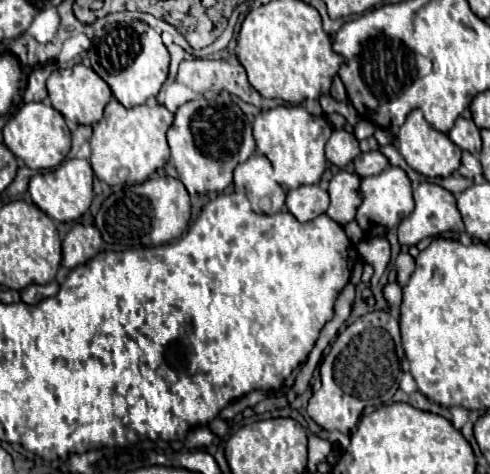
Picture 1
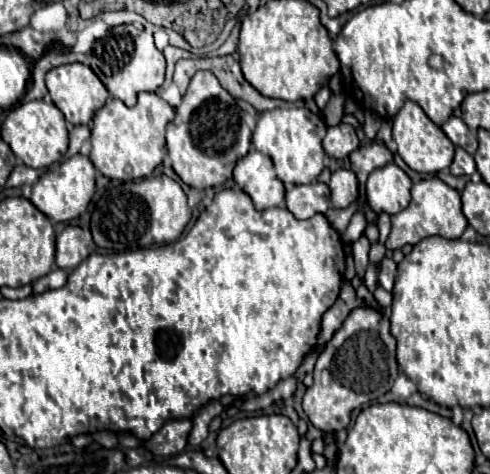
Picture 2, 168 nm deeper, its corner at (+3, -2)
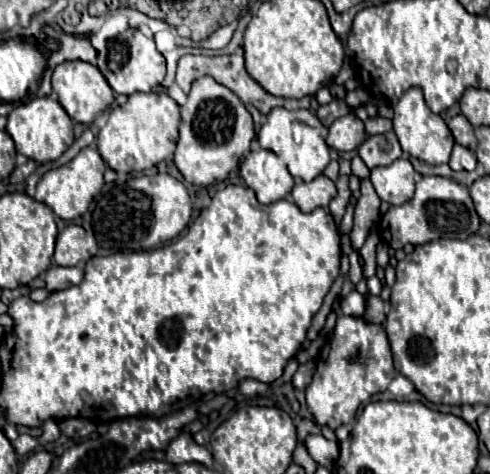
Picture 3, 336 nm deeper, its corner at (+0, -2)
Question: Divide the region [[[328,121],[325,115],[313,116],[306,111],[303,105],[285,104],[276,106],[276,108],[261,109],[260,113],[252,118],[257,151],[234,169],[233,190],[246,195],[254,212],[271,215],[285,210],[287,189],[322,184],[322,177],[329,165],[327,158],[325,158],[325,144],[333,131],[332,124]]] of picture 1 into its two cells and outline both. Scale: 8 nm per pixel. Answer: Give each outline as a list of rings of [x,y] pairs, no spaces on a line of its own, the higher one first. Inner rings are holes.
[[[303,105],[276,106],[276,108],[261,109],[260,113],[252,118],[253,135],[256,139],[257,151],[267,156],[272,163],[273,177],[276,183],[283,188],[294,189],[304,185],[322,184],[322,177],[328,169],[328,161],[325,158],[325,144],[332,134],[332,124],[325,115],[313,116],[306,111]]]
[[[255,151],[243,163],[238,164],[233,173],[233,190],[242,192],[248,198],[252,210],[258,214],[276,214],[285,210],[286,189],[276,183],[273,177],[273,167],[267,156]]]

